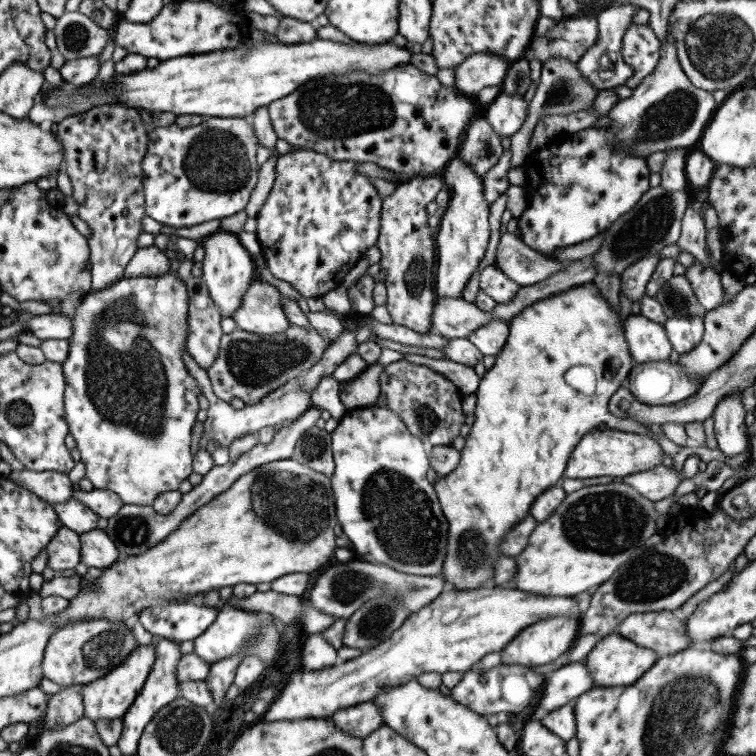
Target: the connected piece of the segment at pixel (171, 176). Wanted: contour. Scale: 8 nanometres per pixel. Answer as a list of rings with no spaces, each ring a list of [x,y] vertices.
[[[204,117],[195,126],[180,127],[174,122],[169,126],[154,127],[147,135],[145,155],[141,157],[144,214],[161,225],[185,228],[243,211],[257,182],[256,141],[250,117]]]

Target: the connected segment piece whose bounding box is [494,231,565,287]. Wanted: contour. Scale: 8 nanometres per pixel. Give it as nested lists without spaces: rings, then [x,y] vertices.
[[[507,231],[500,234],[494,265],[521,287],[547,279],[565,267],[564,262],[547,259],[529,248],[516,232]]]

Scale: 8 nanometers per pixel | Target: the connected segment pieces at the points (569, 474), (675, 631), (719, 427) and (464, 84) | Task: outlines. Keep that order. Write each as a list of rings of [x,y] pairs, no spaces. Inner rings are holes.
[[[617,426],[587,431],[571,450],[563,476],[571,479],[596,478],[597,476],[627,477],[639,471],[649,470],[661,463],[663,450],[646,435],[623,432]]]
[[[671,611],[631,613],[619,622],[616,630],[619,635],[631,640],[637,646],[651,649],[656,657],[671,655],[691,646],[691,640],[685,634],[684,622],[679,622]]]
[[[737,392],[721,398],[710,416],[714,421],[716,448],[725,458],[733,458],[749,449],[747,427],[744,424],[746,412],[741,405],[741,396],[741,392]]]
[[[493,53],[471,54],[454,68],[454,88],[467,97],[475,97],[485,86],[501,86],[510,63]]]

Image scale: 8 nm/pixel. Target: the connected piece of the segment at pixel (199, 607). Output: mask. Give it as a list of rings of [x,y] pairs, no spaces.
[[[161,603],[159,605],[147,606],[137,612],[137,621],[143,625],[143,628],[153,637],[167,638],[171,642],[185,642],[197,638],[205,629],[207,629],[217,617],[217,608],[207,608],[202,604],[193,603]]]

